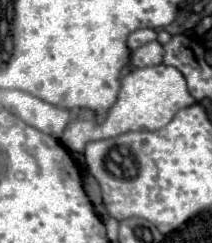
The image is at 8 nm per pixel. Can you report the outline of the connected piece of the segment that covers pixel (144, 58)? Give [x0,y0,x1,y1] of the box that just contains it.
[131,41,163,67]

